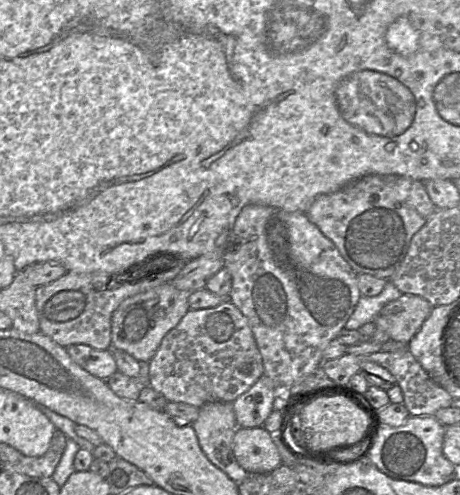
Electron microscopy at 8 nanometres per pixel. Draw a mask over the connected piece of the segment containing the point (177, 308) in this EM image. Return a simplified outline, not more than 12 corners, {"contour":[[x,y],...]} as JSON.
{"contour":[[165,283],[123,300],[111,348],[149,362],[188,312]]}

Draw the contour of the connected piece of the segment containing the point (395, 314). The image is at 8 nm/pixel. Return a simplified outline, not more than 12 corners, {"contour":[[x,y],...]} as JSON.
{"contour":[[418,295],[387,303],[373,322],[408,344],[433,306]]}

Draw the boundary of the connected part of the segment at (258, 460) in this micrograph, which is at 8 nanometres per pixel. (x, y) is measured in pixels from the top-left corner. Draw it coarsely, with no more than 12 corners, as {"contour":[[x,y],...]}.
{"contour":[[238,427],[233,452],[248,473],[282,464],[274,435]]}

